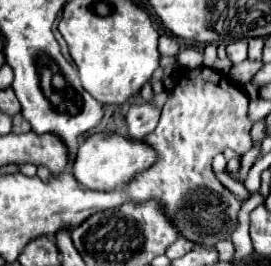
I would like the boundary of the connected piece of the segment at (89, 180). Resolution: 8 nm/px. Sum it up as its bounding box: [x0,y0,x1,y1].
[72,133,158,191]

